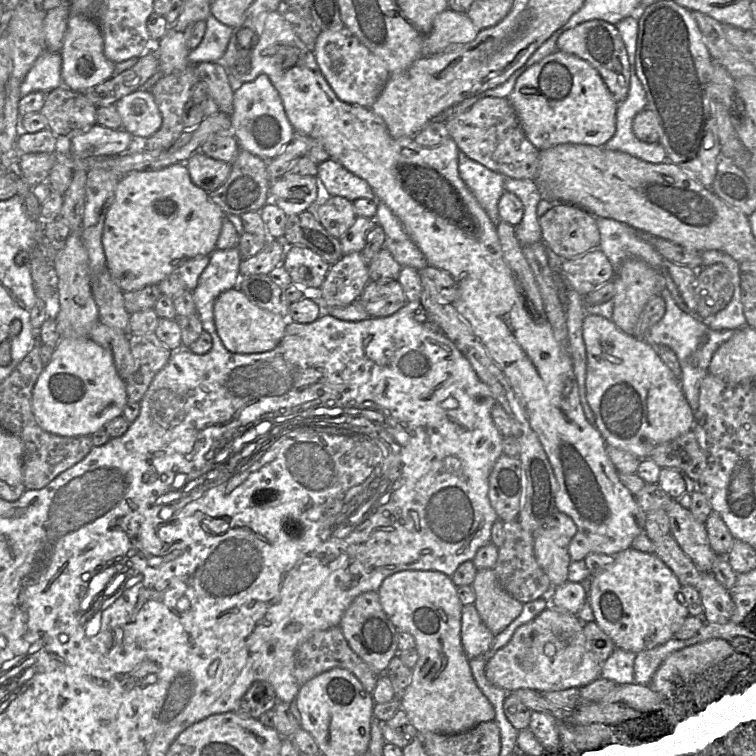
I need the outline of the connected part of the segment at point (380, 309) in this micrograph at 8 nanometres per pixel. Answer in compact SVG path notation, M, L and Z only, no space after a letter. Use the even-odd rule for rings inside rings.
M370 281L358 298L370 317L387 317L396 313L407 302L403 288L398 282Z

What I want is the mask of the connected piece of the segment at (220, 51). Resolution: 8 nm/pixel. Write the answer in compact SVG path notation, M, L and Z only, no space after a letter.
M212 14L205 20L206 28L203 38L194 49L188 53L191 64L200 62L218 62L225 53L233 28L220 23Z

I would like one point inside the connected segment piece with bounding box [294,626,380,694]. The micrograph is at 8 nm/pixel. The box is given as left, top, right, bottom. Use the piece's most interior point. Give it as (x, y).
(325, 649)

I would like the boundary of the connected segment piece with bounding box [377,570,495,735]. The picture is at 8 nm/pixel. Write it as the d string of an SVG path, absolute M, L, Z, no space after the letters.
M400 570L387 576L377 592L383 611L396 630L408 632L415 639L418 660L412 668L410 684L397 697L400 708L404 710L417 732L454 735L466 732L480 723L494 721L495 710L477 686L471 673L469 659L461 644L463 605L451 577L435 570Z

